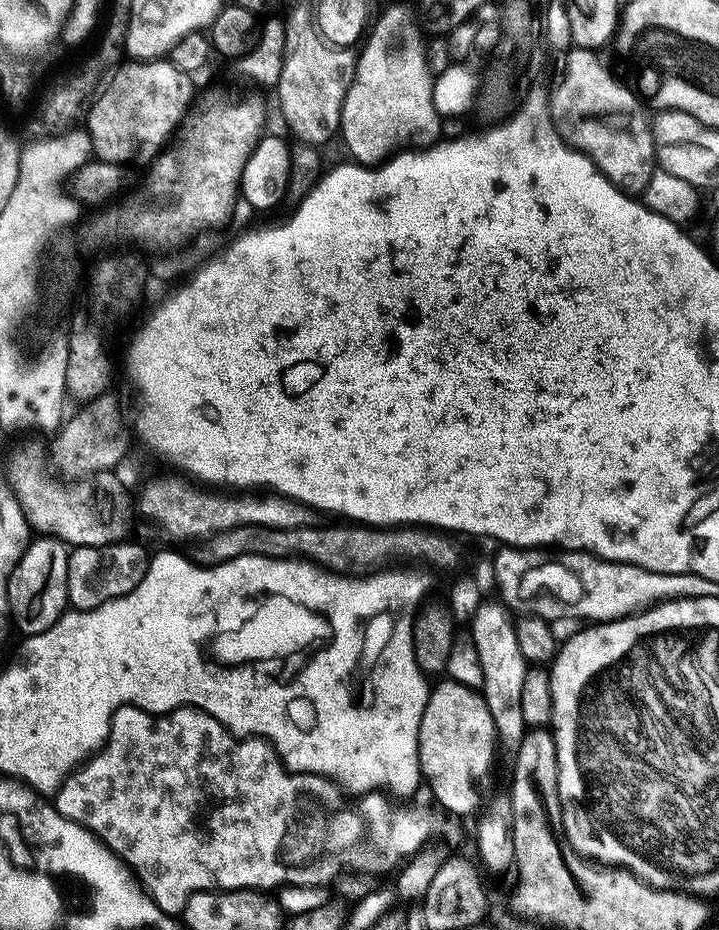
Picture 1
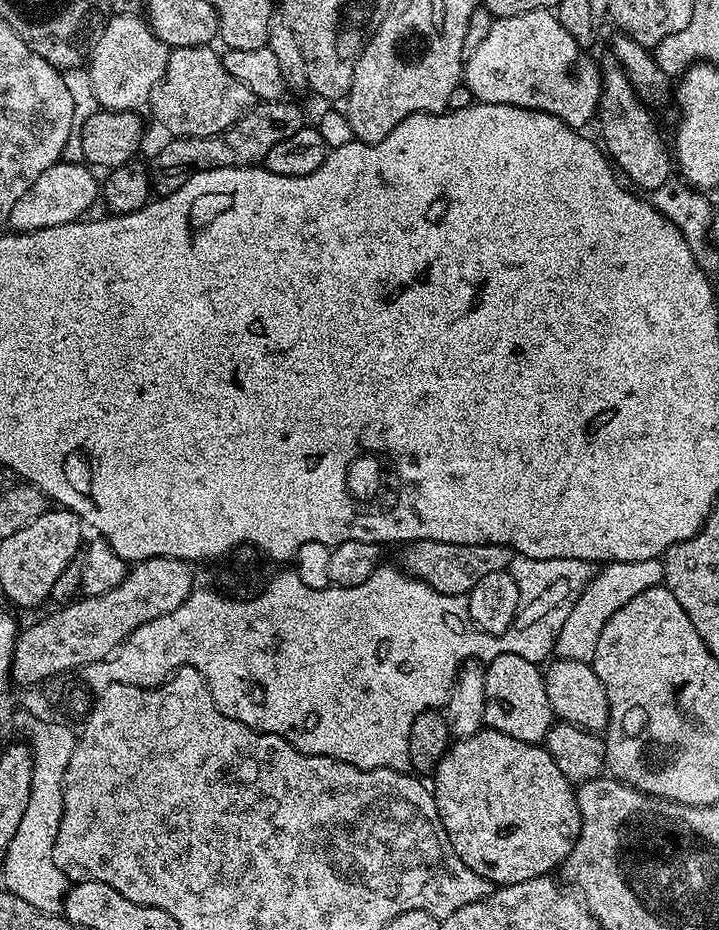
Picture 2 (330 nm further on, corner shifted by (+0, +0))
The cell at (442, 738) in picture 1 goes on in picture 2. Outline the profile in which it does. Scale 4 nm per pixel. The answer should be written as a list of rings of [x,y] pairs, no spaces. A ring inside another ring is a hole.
[[[485,726],[472,736],[449,743],[446,754],[438,762],[434,779],[436,781],[431,781],[430,787],[436,798],[436,809],[440,815],[440,821],[450,838],[450,846],[454,846],[458,858],[462,858],[462,862],[466,862],[466,866],[470,866],[470,870],[474,870],[474,874],[482,874],[482,878],[489,880],[493,886],[517,884],[526,882],[530,878],[555,873],[555,868],[557,871],[570,854],[570,850],[574,850],[574,842],[580,833],[580,811],[576,801],[576,788],[562,774],[562,771],[558,770],[558,766],[554,764],[554,758],[544,746],[527,744],[518,738],[510,738],[510,734],[502,734],[498,730]]]

